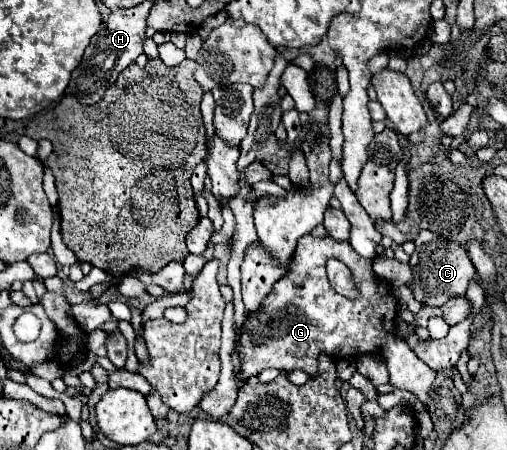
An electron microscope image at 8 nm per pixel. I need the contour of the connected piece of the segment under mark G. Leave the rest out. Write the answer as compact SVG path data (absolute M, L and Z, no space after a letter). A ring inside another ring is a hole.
M329 235L301 237L293 253L289 275L273 285L269 297L263 299L259 317L257 313L247 313L247 325L243 325L243 337L239 337L239 353L243 353L243 381L265 369L303 369L307 375L315 377L321 353L329 353L331 359L339 361L381 351L389 371L389 383L397 389L415 393L423 403L427 403L431 399L429 393L437 373L427 367L403 339L397 337L397 299L391 285L383 279L379 281L371 265L373 261L361 257L349 241L335 241ZM327 259L339 259L351 269L361 293L357 301L335 293L329 285L325 273ZM257 325L265 331L275 329L279 335L255 339L253 331L257 331Z

